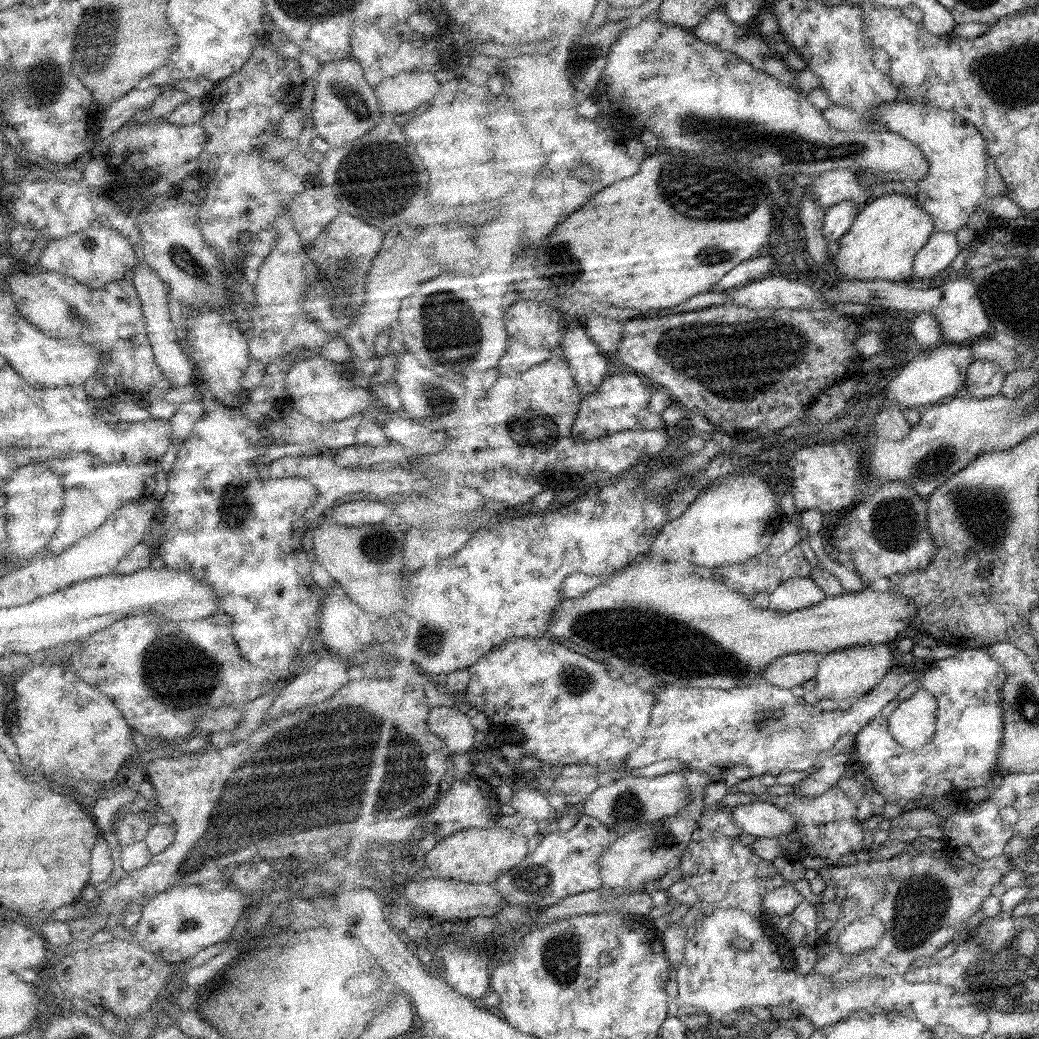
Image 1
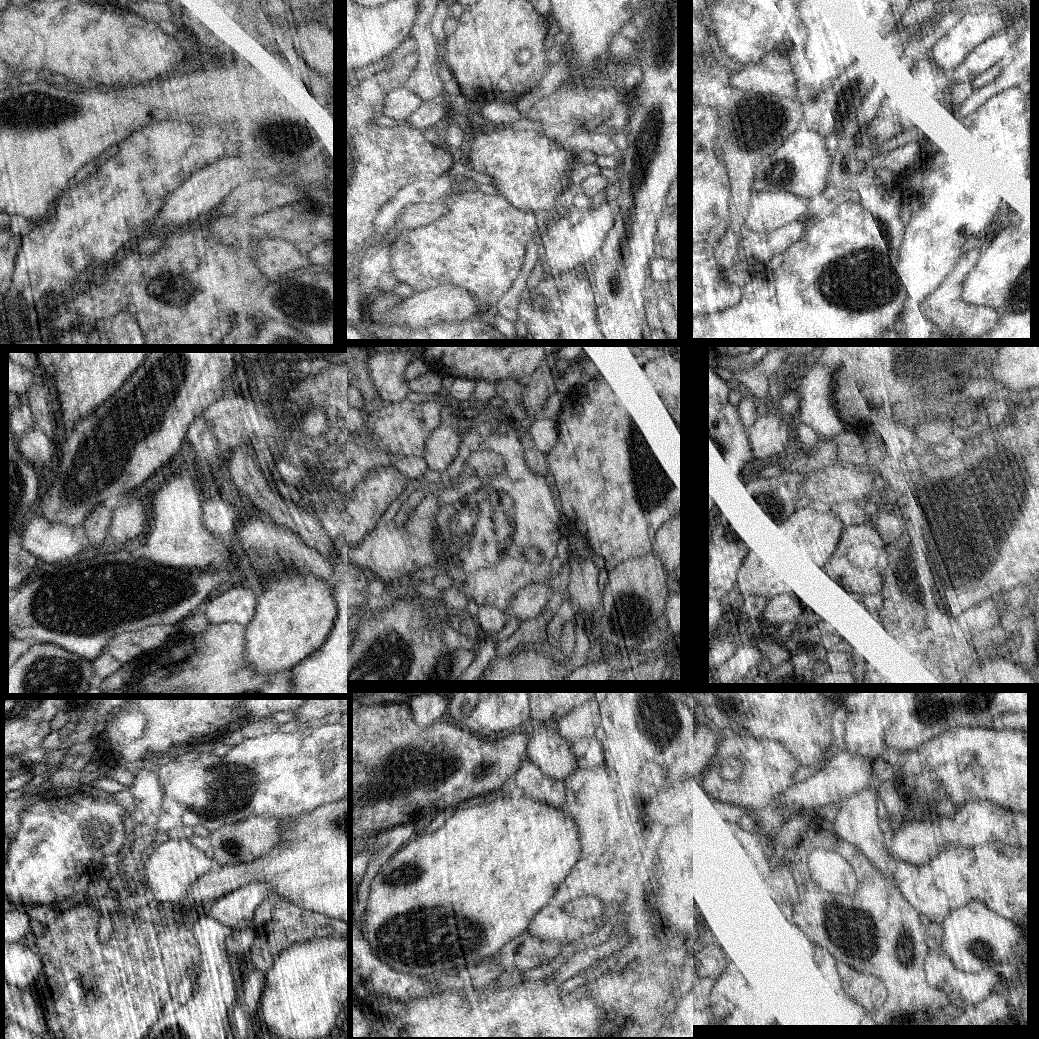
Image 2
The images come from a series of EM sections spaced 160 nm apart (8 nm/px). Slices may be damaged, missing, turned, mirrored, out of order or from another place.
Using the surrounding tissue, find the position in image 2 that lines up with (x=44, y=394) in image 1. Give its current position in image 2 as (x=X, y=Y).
(x=971, y=779)

